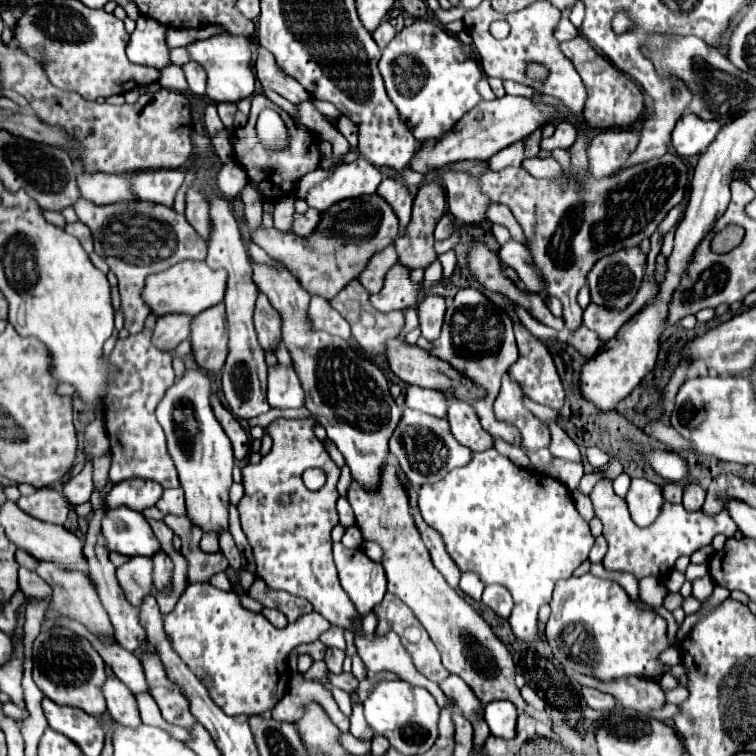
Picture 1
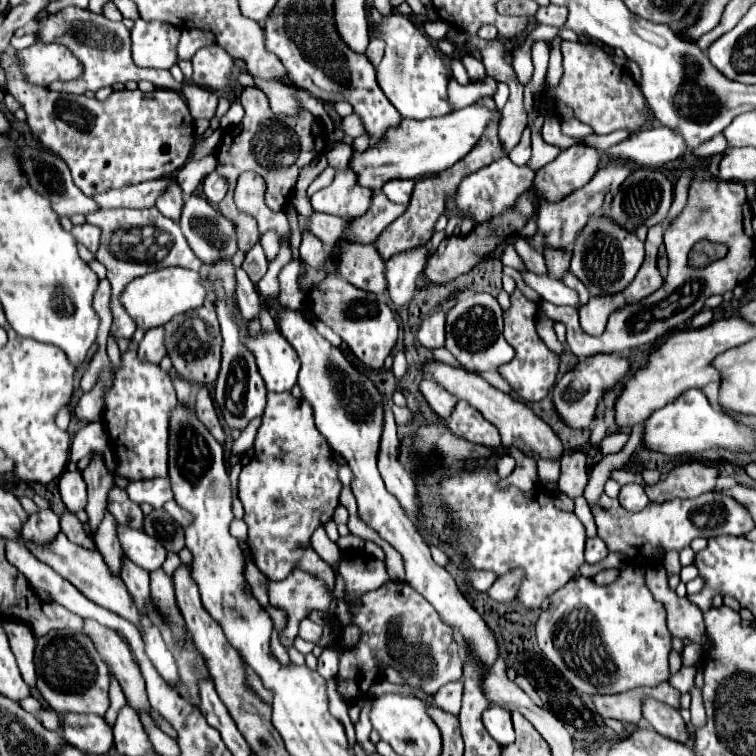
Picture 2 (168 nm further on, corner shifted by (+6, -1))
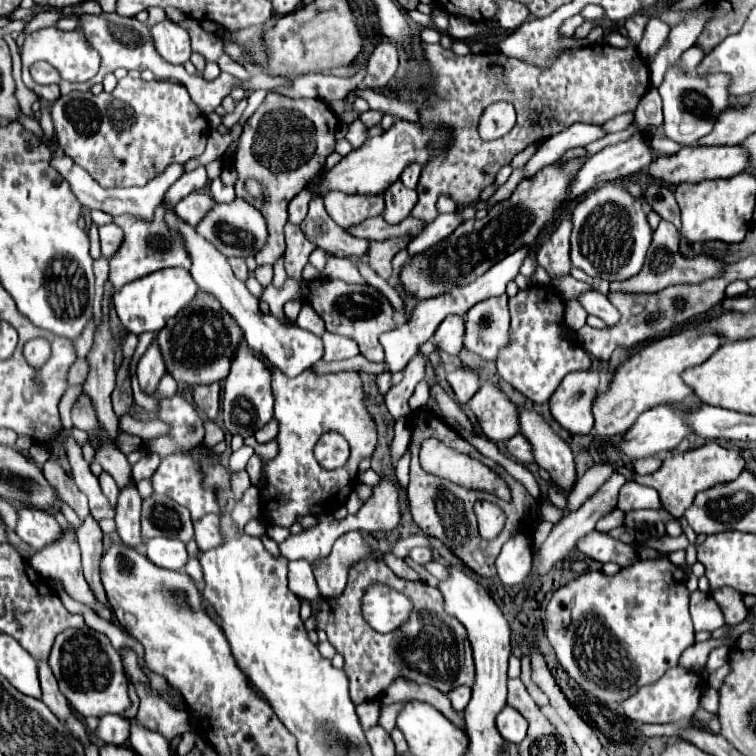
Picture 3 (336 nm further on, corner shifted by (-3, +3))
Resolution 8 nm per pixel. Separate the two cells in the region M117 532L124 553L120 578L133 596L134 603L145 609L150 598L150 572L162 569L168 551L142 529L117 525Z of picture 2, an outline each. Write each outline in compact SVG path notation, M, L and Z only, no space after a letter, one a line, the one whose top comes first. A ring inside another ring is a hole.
M117 525L117 532L124 555L138 567L149 573L162 569L168 551L158 540L142 532L142 529L129 528L128 525Z
M124 555L120 578L130 592L130 596L133 596L134 603L143 609L147 608L150 598L150 573L138 567L127 555Z

